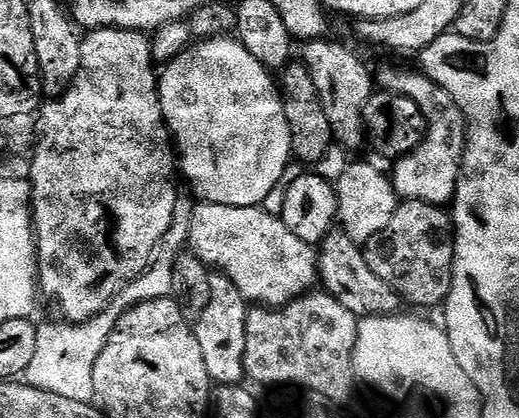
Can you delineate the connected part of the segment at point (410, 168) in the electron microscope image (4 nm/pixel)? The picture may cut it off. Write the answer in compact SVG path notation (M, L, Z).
M418 68L415 69L383 69L377 73L384 90L405 95L405 99L413 99L421 109L426 125L423 142L412 153L398 158L394 162L393 184L400 198L408 201L424 201L430 205L447 207L454 202L459 172L463 166L463 152L467 146L467 121L463 117L461 107L433 79L426 77Z

